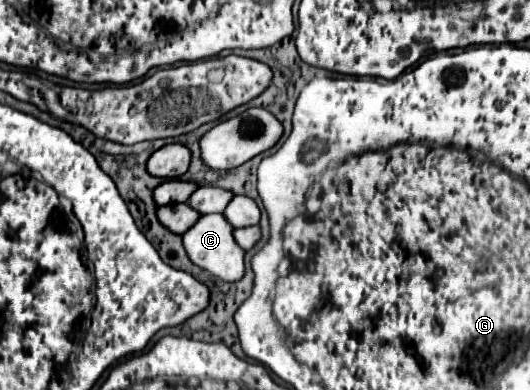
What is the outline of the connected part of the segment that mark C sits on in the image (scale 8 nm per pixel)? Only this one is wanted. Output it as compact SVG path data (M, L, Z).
M219 213L203 215L183 235L183 245L187 249L189 259L195 265L199 265L201 269L213 273L215 277L219 277L223 281L239 281L245 275L245 251L235 243L233 231L235 231L235 227L231 227L231 223L227 223L225 215L219 215Z

